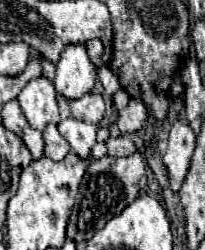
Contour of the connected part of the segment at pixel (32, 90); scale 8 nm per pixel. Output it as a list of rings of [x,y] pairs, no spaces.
[[[44,76],[34,78],[24,86],[22,92],[18,94],[18,102],[28,124],[36,130],[44,130],[46,124],[50,122],[54,124],[60,122],[54,84]]]

